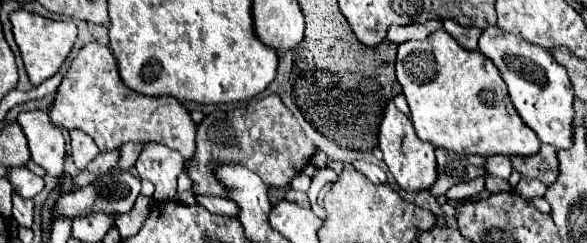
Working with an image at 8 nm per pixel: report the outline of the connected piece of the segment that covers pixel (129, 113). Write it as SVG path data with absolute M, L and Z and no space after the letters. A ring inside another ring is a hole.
M98 42L86 44L70 64L50 110L52 122L66 130L86 132L100 152L120 148L124 142L158 142L178 150L186 160L196 152L196 124L190 112L172 96L150 98L132 92L118 74L118 62L108 46Z

